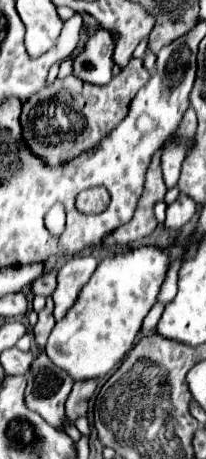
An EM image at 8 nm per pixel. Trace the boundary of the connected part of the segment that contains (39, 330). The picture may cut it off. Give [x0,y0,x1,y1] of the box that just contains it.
[34,297,54,349]

